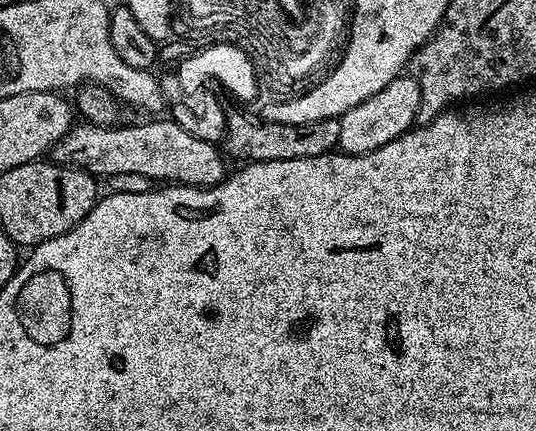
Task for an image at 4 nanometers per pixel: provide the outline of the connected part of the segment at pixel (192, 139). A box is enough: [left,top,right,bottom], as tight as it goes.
[51,119,227,185]

